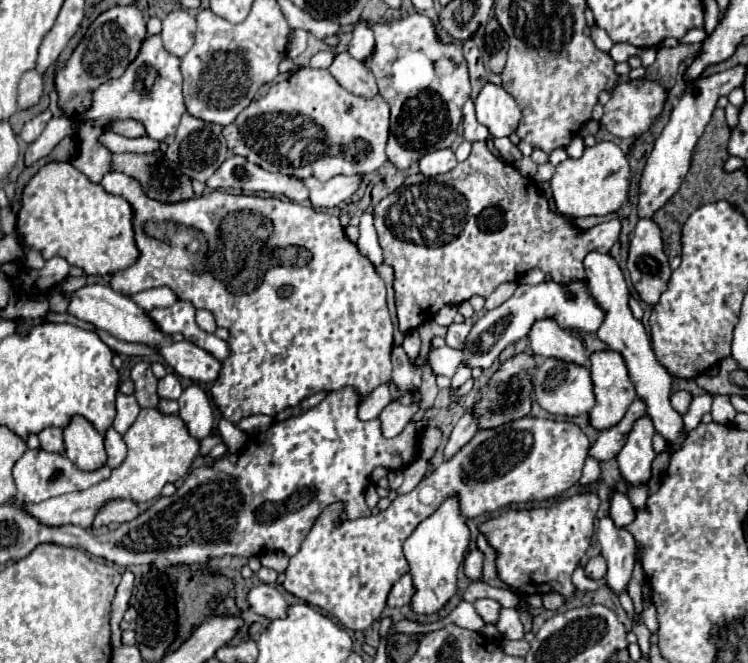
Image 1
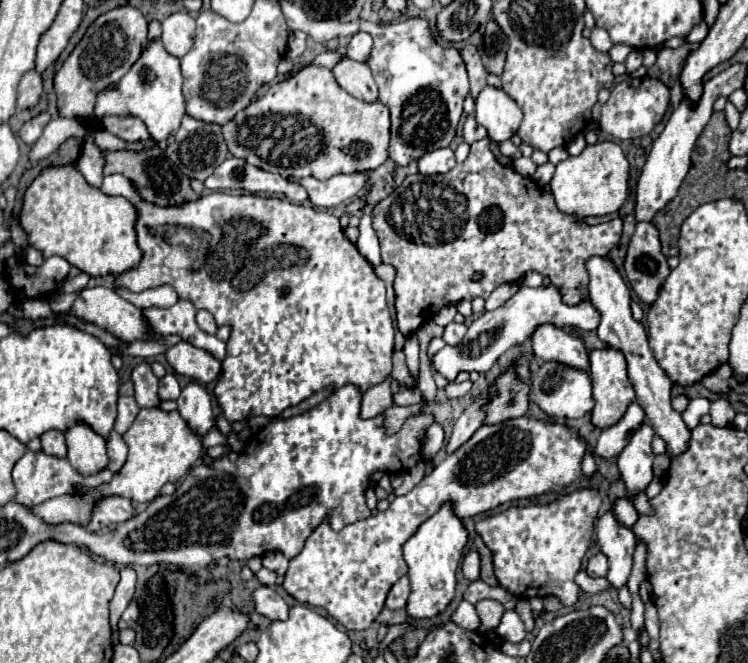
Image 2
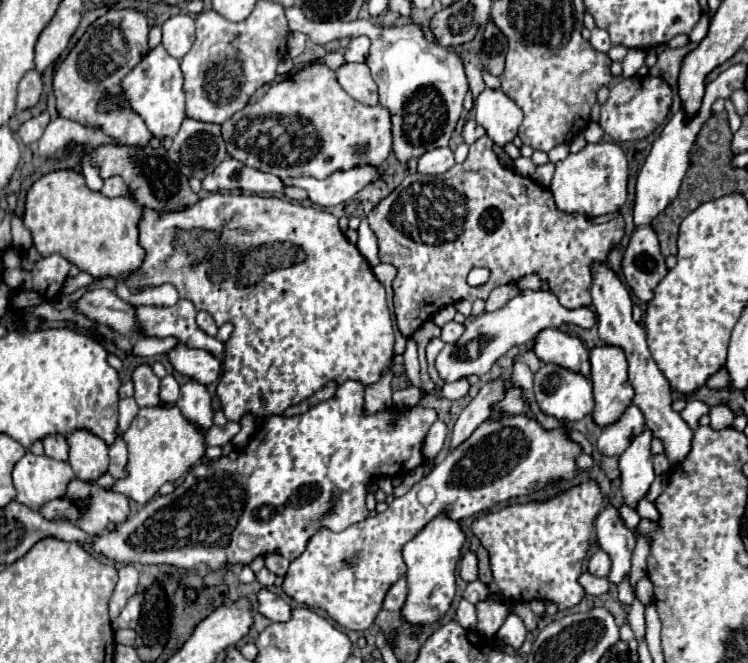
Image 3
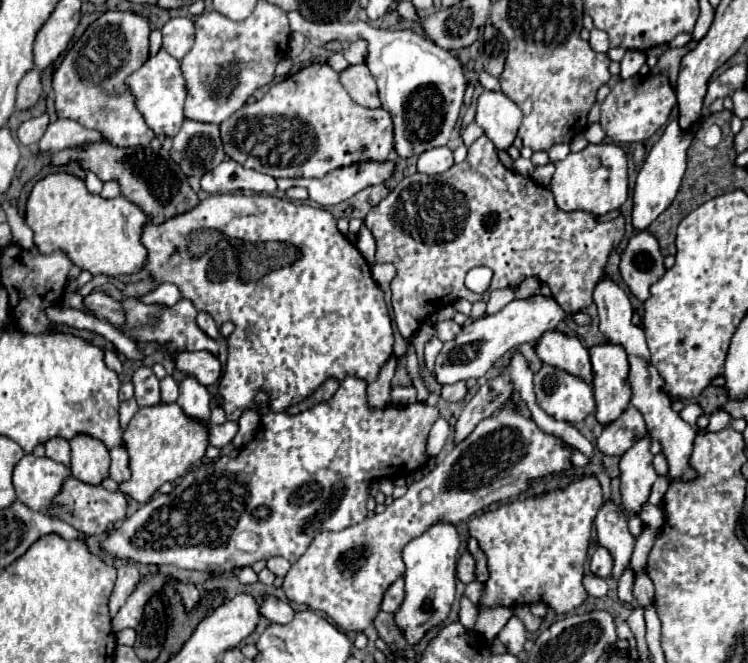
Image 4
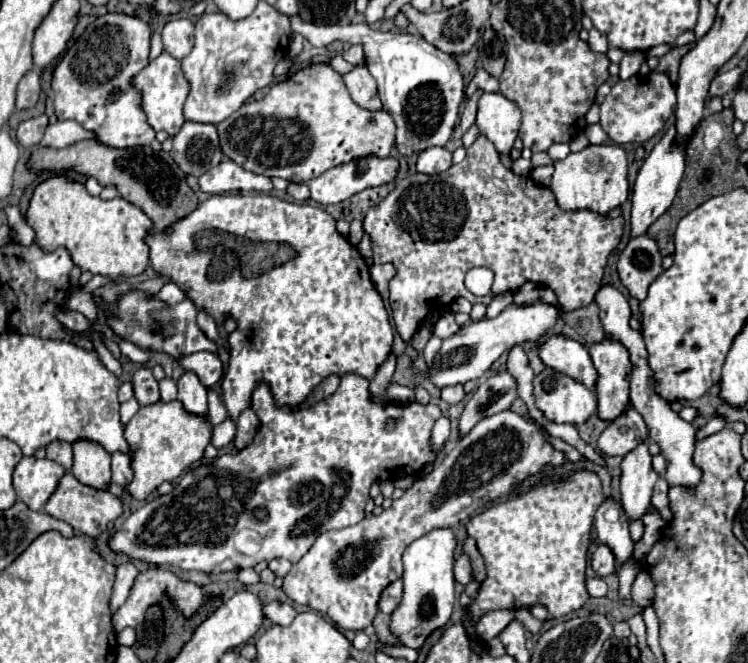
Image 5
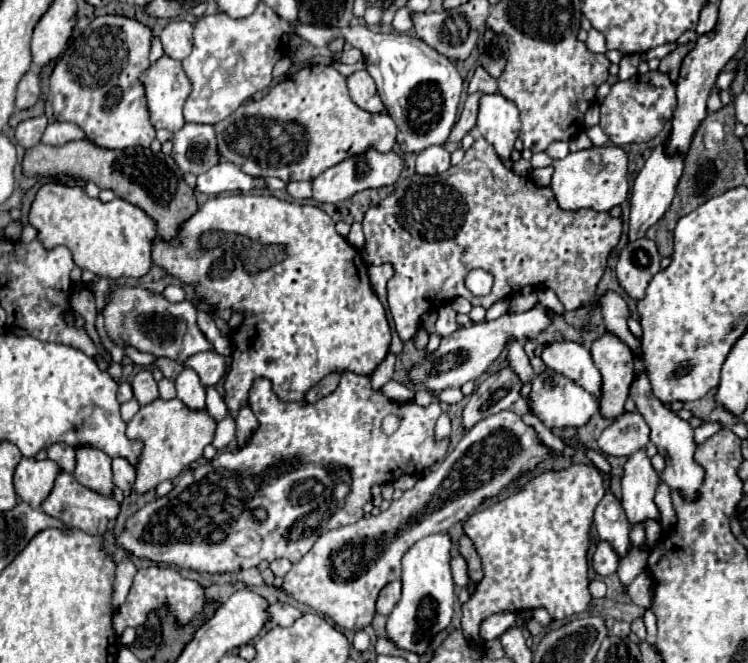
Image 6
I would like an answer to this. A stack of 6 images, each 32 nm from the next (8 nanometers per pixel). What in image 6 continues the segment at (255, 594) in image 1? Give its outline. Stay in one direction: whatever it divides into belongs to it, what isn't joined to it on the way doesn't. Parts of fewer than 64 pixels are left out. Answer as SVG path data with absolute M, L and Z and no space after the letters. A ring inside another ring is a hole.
M276 602L276 604L270 604L270 606L268 606L268 616L270 616L270 620L272 620L274 624L278 624L278 626L290 626L296 618L302 616L302 612L296 610L294 606L290 606L290 604L280 604L280 602Z

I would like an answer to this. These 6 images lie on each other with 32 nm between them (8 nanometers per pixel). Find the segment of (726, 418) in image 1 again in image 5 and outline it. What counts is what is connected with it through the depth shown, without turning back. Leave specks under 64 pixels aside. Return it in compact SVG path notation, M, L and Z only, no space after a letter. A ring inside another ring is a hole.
M712 416L712 418L708 420L708 424L706 424L702 430L696 432L696 436L698 436L698 438L710 436L710 434L714 434L714 432L720 432L724 426L726 426L726 418L724 418L724 416Z

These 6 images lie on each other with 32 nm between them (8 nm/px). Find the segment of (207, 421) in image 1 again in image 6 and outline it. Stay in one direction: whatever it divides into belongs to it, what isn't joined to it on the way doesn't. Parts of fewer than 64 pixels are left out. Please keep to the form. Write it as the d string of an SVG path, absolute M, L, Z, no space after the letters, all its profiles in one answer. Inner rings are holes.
M184 368L182 374L174 380L176 382L176 390L178 390L178 398L190 408L190 410L204 410L206 408L206 390L200 384L200 378L194 370Z

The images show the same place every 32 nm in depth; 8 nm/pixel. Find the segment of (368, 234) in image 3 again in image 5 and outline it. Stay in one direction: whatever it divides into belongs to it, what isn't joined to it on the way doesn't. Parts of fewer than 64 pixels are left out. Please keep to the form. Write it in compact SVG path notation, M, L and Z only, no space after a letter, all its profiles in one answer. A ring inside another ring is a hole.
M364 232L364 236L362 236L362 240L360 240L360 244L358 244L358 250L360 250L360 254L364 256L364 260L368 262L368 264L372 264L372 238Z

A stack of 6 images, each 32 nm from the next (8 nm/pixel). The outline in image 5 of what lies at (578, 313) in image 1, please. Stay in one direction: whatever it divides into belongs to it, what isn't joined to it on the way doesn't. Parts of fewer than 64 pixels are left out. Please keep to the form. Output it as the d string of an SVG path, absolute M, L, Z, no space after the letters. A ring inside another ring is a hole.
M536 300L534 304L508 304L496 318L482 318L478 322L470 322L460 328L458 334L442 342L440 352L436 354L434 372L430 372L430 378L438 388L452 386L452 384L464 384L468 380L478 380L484 372L490 370L490 366L510 348L524 342L538 342L542 334L546 334L550 328L556 326L558 318L562 316L560 308L542 300Z

